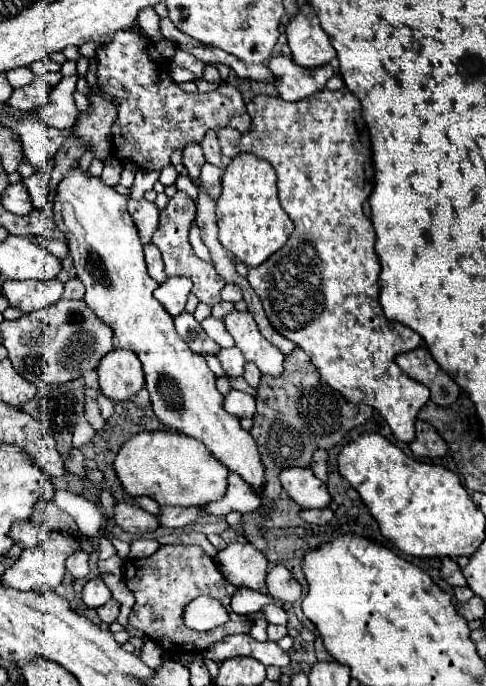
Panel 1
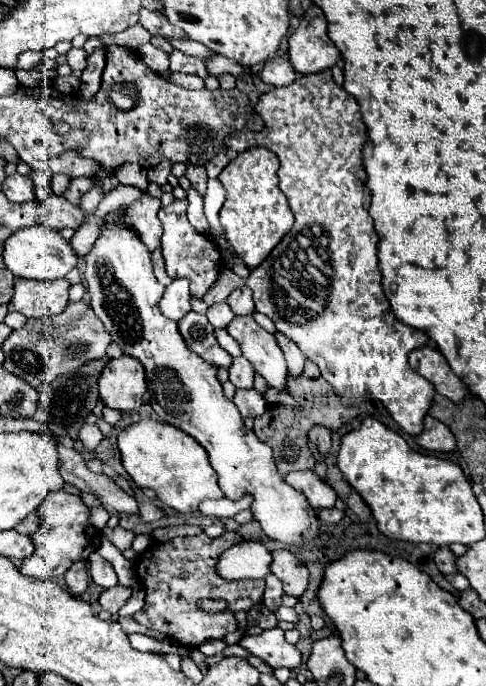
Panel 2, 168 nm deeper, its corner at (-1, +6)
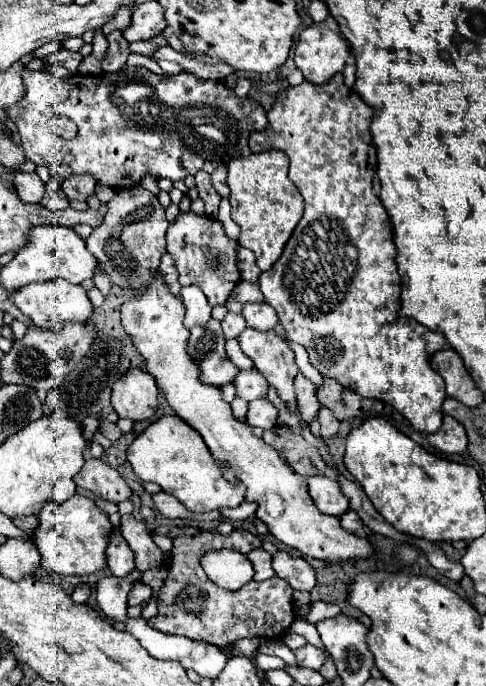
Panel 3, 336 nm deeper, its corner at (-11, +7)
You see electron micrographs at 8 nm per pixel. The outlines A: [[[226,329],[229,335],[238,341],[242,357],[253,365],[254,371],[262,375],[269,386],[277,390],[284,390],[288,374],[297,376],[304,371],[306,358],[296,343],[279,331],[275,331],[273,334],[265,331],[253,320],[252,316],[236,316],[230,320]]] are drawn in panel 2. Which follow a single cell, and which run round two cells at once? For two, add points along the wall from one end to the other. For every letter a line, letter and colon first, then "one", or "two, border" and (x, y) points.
A: two, border (273, 334), (286, 362), (288, 373)

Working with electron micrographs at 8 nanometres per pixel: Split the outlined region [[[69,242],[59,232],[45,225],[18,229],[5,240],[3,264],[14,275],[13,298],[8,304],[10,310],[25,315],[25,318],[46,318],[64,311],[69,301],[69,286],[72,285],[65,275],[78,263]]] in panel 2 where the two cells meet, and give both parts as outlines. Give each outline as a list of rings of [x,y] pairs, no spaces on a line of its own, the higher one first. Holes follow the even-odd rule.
[[[45,225],[21,228],[5,240],[2,254],[3,264],[10,273],[13,273],[14,278],[40,281],[62,279],[78,263],[77,255],[69,242],[63,239],[59,232]]]
[[[14,278],[13,298],[8,308],[25,318],[46,318],[61,314],[67,305],[69,286],[67,279],[40,281]]]

